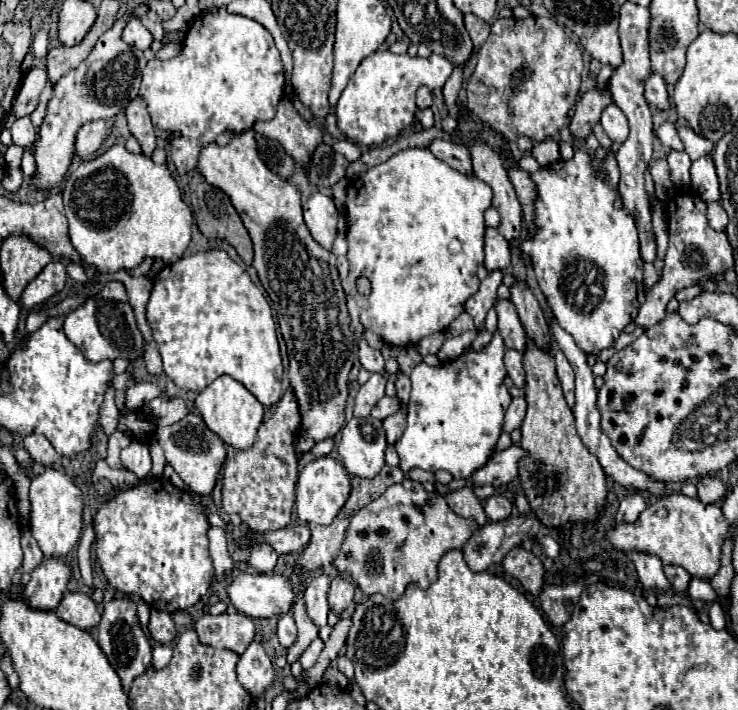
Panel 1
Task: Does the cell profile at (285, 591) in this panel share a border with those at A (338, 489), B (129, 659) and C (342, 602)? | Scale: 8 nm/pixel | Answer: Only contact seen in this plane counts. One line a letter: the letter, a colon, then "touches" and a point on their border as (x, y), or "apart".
A: apart
B: apart
C: apart

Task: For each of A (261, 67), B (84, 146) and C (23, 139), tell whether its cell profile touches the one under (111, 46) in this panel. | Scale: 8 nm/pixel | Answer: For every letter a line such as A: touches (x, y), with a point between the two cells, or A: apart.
A: touches (141, 79)
B: touches (83, 126)
C: touches (35, 140)

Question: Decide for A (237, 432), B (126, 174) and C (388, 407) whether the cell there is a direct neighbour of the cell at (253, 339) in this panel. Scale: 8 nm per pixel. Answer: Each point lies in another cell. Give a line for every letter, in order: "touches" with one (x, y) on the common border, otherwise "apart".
A: touches (237, 381)
B: touches (175, 262)
C: apart

